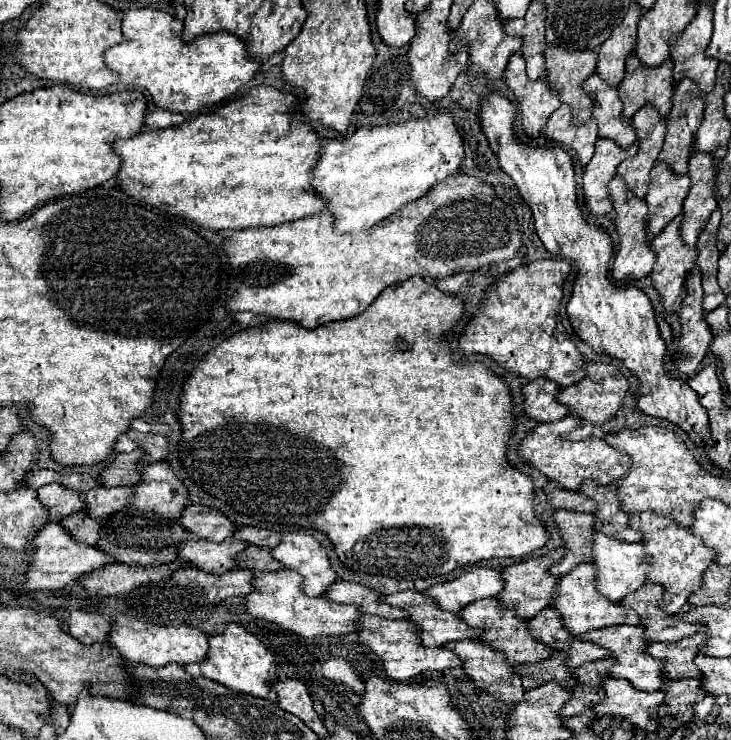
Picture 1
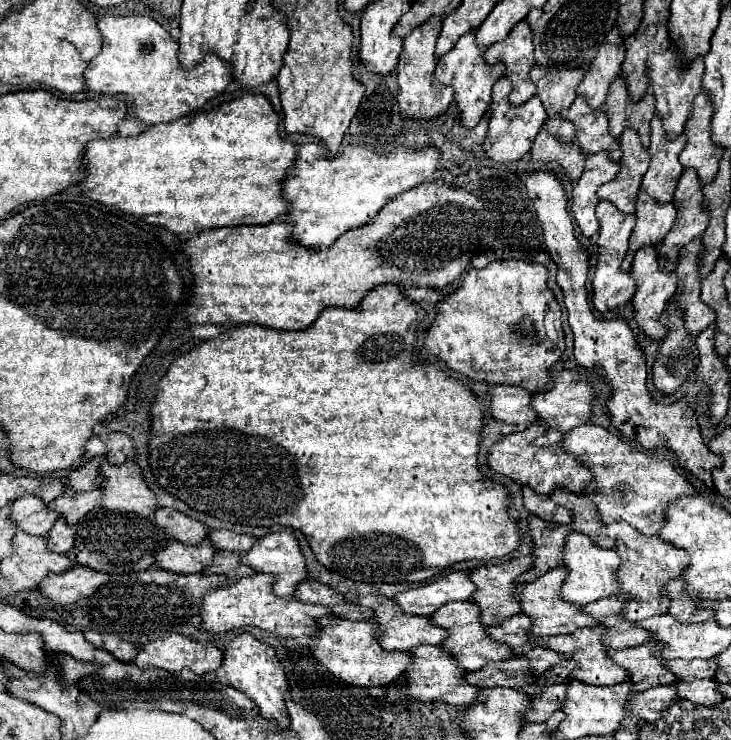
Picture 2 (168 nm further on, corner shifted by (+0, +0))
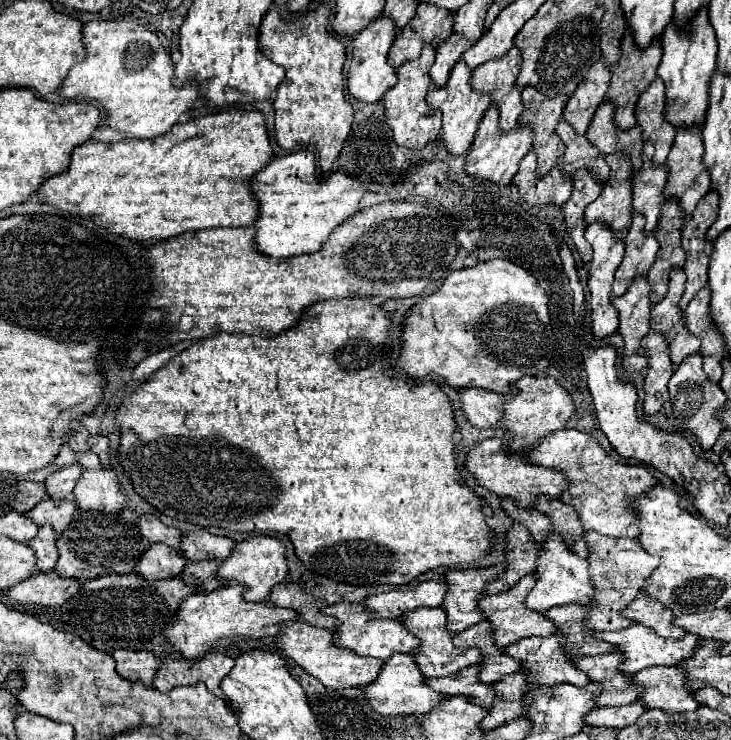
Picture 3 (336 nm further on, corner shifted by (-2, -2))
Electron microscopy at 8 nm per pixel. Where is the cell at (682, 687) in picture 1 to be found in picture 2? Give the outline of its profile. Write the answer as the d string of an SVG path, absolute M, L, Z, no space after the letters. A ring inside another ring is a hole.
M676 684L670 686L656 686L656 688L648 688L640 694L636 694L636 702L632 702L632 714L640 716L642 720L654 722L658 718L662 718L662 712L676 704L678 692L676 692Z

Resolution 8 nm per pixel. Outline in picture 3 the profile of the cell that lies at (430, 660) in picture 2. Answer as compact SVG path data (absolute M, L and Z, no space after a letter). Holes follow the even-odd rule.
M394 654L390 656L390 660L382 664L378 678L362 688L362 698L376 714L394 716L394 714L426 714L444 696L426 688L426 684L422 682L422 672L418 672L410 654Z

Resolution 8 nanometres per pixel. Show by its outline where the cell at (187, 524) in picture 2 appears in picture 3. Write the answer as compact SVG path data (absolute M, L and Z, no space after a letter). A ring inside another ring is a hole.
M142 516L136 520L136 524L138 524L138 532L142 538L146 538L150 542L162 542L166 546L178 548L180 532L176 528L164 526L156 516Z

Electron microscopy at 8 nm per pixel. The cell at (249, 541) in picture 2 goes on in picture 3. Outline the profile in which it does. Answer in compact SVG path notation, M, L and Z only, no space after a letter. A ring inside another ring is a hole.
M206 530L202 532L188 532L182 536L180 540L180 554L192 562L198 562L198 560L208 560L208 558L214 558L214 560L222 560L226 554L232 552L234 548L234 540L230 538L224 538L224 536L214 536Z

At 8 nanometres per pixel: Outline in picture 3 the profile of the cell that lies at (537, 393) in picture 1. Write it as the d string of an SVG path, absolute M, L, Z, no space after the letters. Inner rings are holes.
M462 388L460 402L464 418L476 428L490 428L498 424L498 416L502 416L502 394L482 390L482 388Z

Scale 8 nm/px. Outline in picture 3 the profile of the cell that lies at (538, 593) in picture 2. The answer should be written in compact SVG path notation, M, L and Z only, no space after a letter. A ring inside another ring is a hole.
M528 574L528 576L520 578L514 588L500 592L496 596L484 596L478 600L478 610L490 622L492 632L494 632L494 644L498 648L506 648L506 644L518 642L520 638L526 638L526 636L552 636L554 634L554 624L550 624L550 620L546 620L544 614L530 612L524 606L524 600L526 600L524 596L528 596L532 586L534 586L534 578L532 578L532 574Z

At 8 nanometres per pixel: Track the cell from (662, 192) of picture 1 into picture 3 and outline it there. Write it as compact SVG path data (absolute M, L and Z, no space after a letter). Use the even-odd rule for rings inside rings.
M634 214L628 234L624 238L624 260L616 272L612 284L612 296L622 296L630 288L636 276L646 276L656 260L656 252L658 252L658 242L654 240L654 234L646 236L642 216Z

